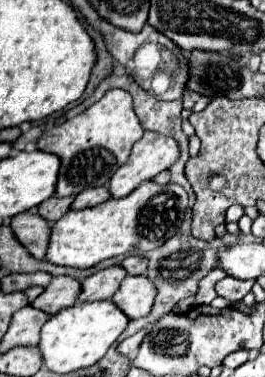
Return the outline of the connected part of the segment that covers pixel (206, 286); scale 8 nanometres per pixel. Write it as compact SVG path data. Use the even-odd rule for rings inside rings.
M213 268L205 278L201 278L201 280L199 280L199 290L197 290L197 302L199 302L199 304L211 302L213 296L203 296L203 294L213 294L215 284L217 284L221 278L225 278L225 276L227 276L227 274L223 274L221 270Z

